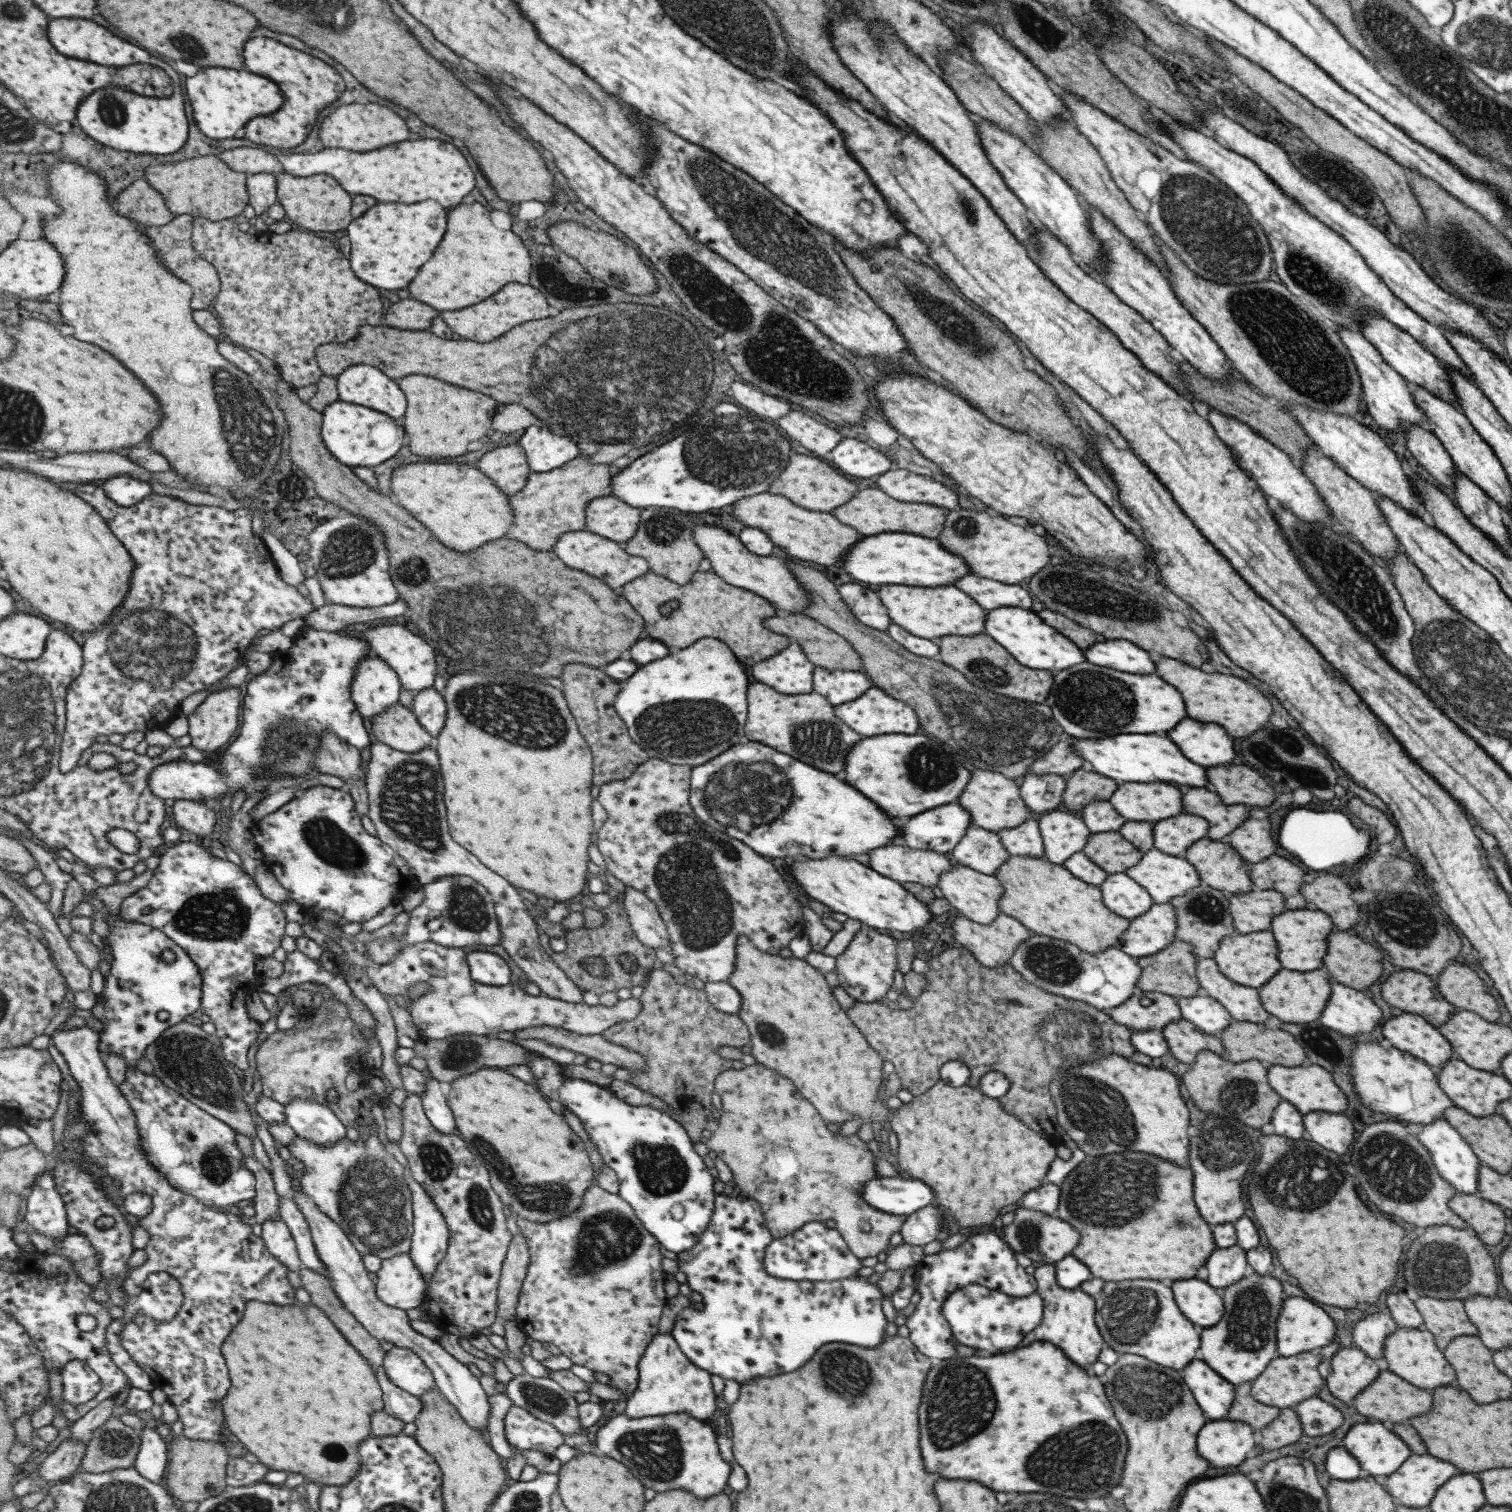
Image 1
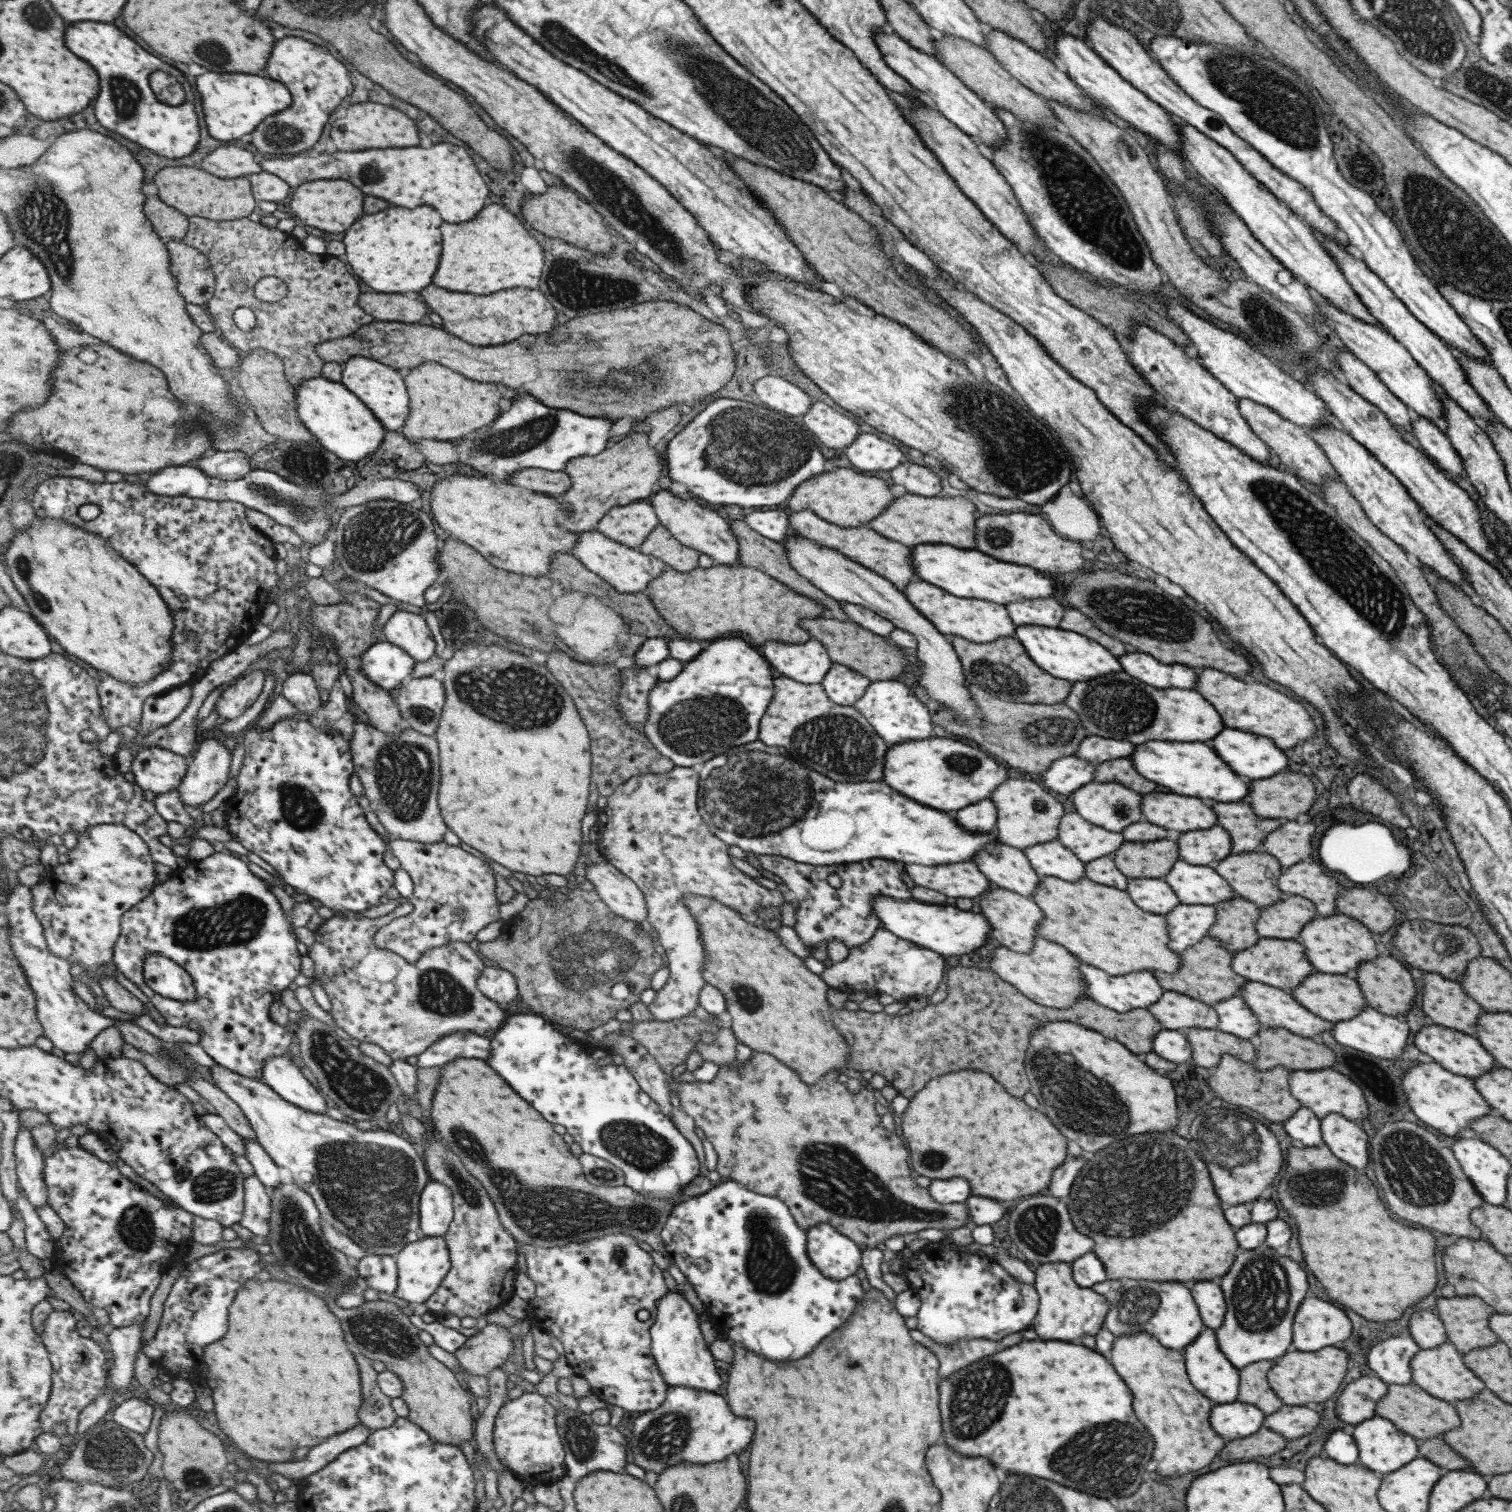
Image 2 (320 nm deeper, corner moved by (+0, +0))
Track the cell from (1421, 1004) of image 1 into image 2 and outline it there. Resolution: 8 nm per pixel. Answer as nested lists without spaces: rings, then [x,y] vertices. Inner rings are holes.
[[[1438,974],[1422,976],[1421,1010],[1430,1024],[1450,1028],[1465,1034],[1475,1034],[1475,1022],[1481,1008],[1465,996],[1461,986]]]

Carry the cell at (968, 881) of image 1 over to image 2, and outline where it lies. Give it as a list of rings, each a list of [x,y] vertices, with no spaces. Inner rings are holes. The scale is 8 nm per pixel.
[[[991,886],[979,900],[980,913],[990,924],[990,934],[993,940],[997,940],[1000,946],[1017,953],[1029,953],[1033,948],[1036,926],[1042,921],[1041,909],[1030,897],[1021,896],[1011,890]]]

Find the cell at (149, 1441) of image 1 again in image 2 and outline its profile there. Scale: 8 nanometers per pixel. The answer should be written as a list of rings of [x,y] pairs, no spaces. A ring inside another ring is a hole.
[[[130,1397],[111,1411],[111,1417],[120,1426],[143,1435],[153,1424],[153,1409],[149,1403]]]

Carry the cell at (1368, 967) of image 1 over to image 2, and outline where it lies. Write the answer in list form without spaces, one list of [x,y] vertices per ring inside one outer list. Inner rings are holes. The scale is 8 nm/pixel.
[[[1377,956],[1371,962],[1361,962],[1355,972],[1355,980],[1361,988],[1361,994],[1365,996],[1366,1006],[1374,1008],[1377,1012],[1387,1016],[1402,1018],[1408,1010],[1413,1008],[1415,1000],[1415,984],[1411,974],[1403,964],[1389,956]]]

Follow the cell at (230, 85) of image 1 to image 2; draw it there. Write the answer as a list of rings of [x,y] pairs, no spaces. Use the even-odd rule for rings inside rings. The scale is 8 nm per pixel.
[[[207,72],[197,78],[197,88],[205,106],[205,120],[209,132],[217,140],[237,140],[251,134],[267,118],[293,104],[289,88],[277,80],[253,74],[215,74]]]

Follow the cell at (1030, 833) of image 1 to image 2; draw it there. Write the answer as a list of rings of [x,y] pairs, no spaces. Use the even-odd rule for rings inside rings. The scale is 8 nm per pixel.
[[[1057,840],[1034,844],[1022,851],[1038,876],[1054,876],[1069,882],[1083,876],[1083,863]]]

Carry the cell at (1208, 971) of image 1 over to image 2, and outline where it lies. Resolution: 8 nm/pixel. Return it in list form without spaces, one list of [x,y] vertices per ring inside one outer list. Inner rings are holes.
[[[1247,981],[1245,984],[1242,984],[1237,995],[1243,999],[1246,1006],[1250,1008],[1250,1011],[1257,1016],[1256,1019],[1266,1027],[1286,1028],[1287,1031],[1297,1036],[1314,1039],[1315,1034],[1319,1036],[1321,1032],[1325,1032],[1325,1030],[1331,1032],[1334,1027],[1334,1023],[1327,1022],[1322,1018],[1317,1018],[1317,1016],[1313,1016],[1311,1012],[1305,1012],[1305,1008],[1301,1008],[1301,1004],[1291,998],[1291,994],[1277,990],[1275,987],[1267,986],[1267,984]]]

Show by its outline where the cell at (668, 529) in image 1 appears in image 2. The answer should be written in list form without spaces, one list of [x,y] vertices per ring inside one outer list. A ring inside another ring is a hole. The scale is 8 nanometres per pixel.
[[[661,524],[648,536],[639,549],[645,554],[664,560],[669,568],[681,572],[695,571],[699,567],[700,552],[685,546]]]

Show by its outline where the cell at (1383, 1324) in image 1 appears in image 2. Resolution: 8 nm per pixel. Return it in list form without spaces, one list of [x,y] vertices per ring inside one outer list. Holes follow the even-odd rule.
[[[1410,1336],[1387,1338],[1369,1350],[1367,1364],[1385,1384],[1409,1384],[1412,1382],[1409,1361],[1419,1349]]]

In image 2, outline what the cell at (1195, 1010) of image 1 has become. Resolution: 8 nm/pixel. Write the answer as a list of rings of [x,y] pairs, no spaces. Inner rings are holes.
[[[1239,995],[1211,1004],[1218,1016],[1216,1028],[1221,1032],[1248,1039],[1264,1026],[1255,1018]]]

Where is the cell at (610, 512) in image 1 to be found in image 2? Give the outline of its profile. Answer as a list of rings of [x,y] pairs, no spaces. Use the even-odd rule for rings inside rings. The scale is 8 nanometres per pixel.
[[[650,500],[613,507],[596,528],[617,542],[639,548],[660,525],[660,517]]]

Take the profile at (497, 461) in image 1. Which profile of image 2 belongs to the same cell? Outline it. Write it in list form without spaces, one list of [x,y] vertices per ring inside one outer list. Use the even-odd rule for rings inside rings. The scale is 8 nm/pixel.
[[[523,468],[507,483],[556,497],[562,496],[573,486],[567,471],[553,472],[538,468]]]

